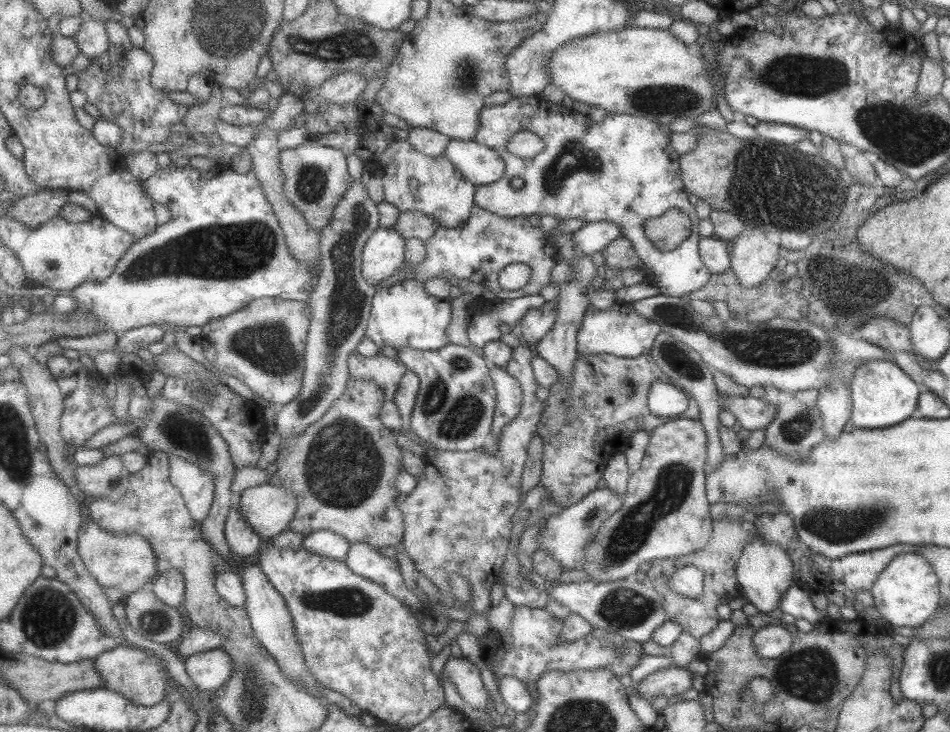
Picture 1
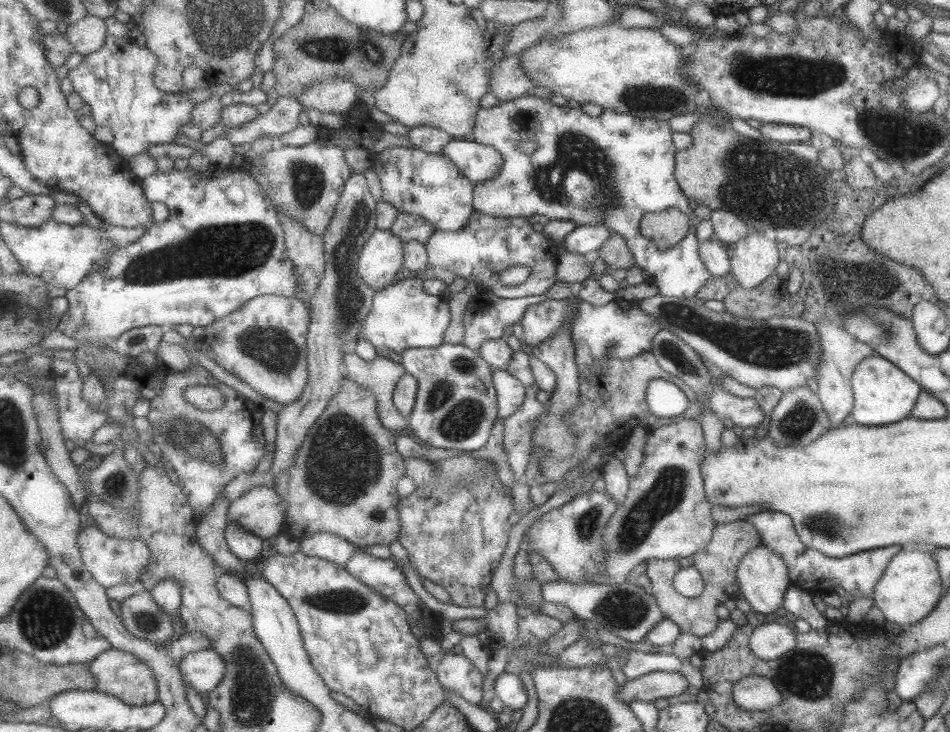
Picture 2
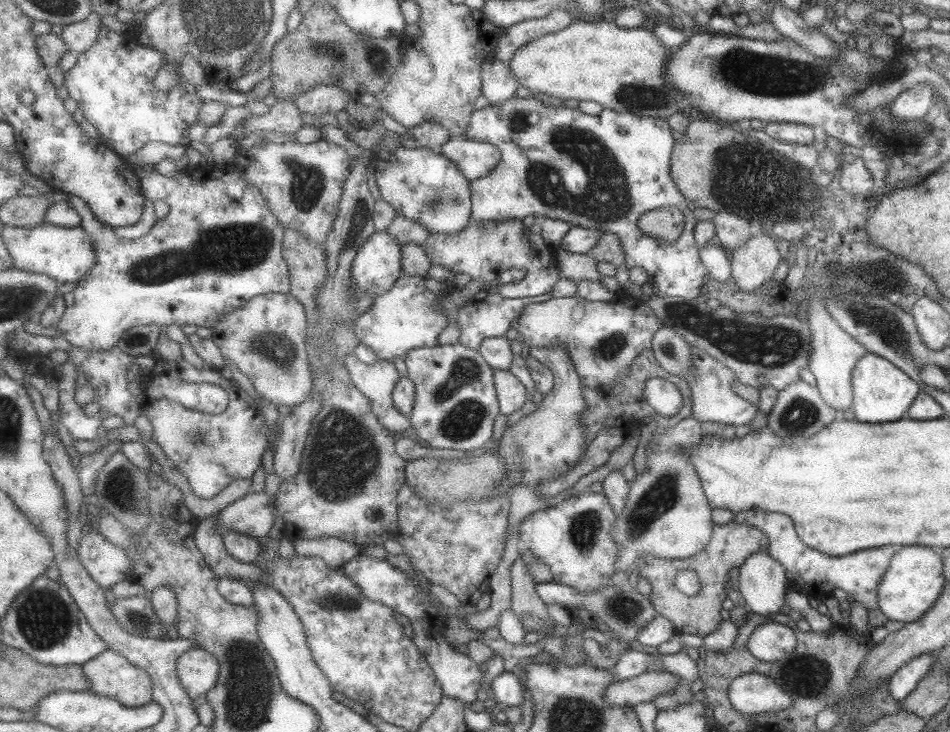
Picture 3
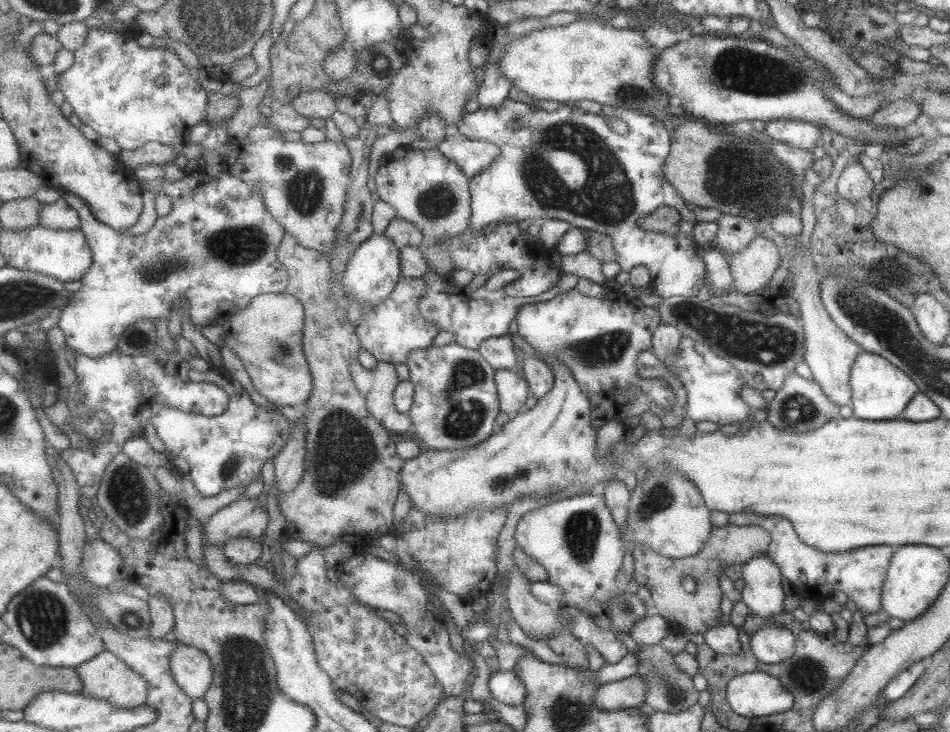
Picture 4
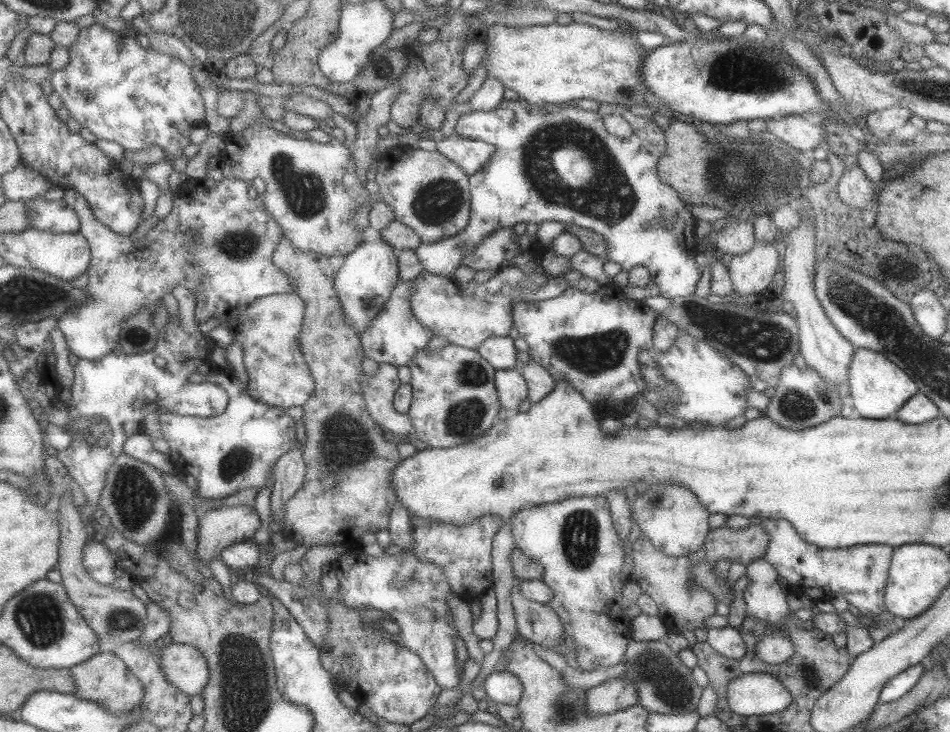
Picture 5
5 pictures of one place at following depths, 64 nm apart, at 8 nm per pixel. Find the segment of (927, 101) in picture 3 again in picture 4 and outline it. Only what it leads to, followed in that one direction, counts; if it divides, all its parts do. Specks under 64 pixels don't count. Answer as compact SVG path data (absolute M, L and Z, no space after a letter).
M900 98L873 112L870 118L875 127L901 129L912 123L920 114L921 107L919 107L919 103L911 101L910 98Z

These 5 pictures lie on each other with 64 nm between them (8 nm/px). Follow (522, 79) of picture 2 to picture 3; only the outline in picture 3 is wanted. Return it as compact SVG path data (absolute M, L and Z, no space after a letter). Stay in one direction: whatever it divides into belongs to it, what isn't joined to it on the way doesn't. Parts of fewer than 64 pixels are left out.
M491 60L489 63L484 63L482 77L484 82L482 95L492 106L509 101L521 85L515 78L511 65L503 60Z

